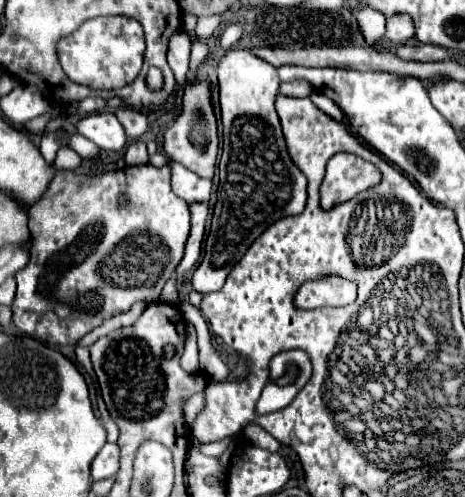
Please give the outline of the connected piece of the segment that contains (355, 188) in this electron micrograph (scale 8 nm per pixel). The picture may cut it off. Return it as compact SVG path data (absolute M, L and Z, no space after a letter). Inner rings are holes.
M335 154L327 162L327 174L321 182L321 208L331 210L333 206L343 204L359 192L375 186L379 180L381 174L371 162L355 154Z

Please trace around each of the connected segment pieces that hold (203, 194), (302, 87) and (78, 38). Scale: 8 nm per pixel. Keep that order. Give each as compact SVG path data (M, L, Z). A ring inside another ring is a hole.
M171 162L169 166L171 166L171 188L179 198L187 200L189 204L209 200L212 188L211 180L199 178L197 174L187 170L179 162Z
M293 80L293 82L283 82L279 92L283 96L309 96L313 92L313 86L305 80Z
M125 16L91 18L57 46L59 62L65 74L73 82L93 90L117 90L131 84L141 70L143 50L145 40L139 22Z

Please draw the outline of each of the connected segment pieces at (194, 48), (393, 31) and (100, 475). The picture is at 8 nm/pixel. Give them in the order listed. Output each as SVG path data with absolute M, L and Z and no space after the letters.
M191 38L191 62L189 62L189 70L195 72L205 62L207 54L209 54L209 46L203 40L199 40L199 38Z
M393 14L387 18L387 32L385 38L389 38L395 44L405 44L415 34L411 18L405 18L405 14Z
M105 444L91 464L91 476L93 480L103 480L115 476L117 470L119 470L119 446Z

